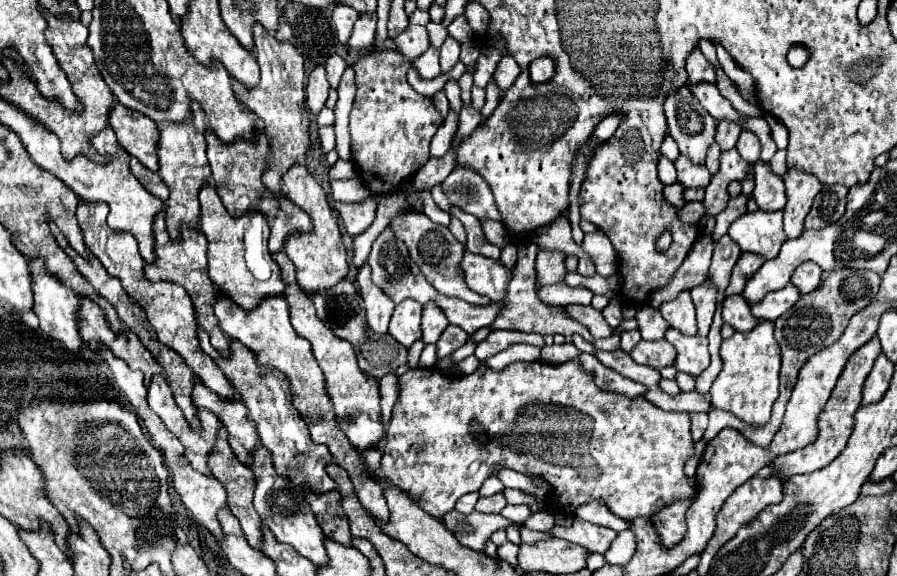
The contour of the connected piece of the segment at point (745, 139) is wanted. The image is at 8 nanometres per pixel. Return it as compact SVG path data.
M741 131L741 137L739 137L739 143L737 143L737 151L739 155L749 161L749 163L755 163L759 161L759 153L761 153L761 143L755 135L749 135L747 131Z

